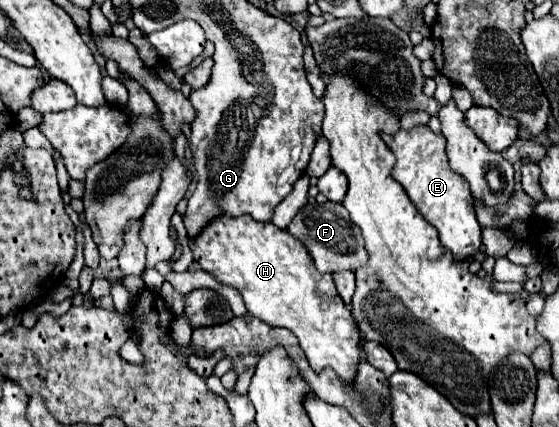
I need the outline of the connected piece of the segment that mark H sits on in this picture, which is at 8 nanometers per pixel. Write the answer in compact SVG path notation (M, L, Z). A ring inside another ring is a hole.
M222 214L210 220L196 238L188 240L200 268L220 284L238 290L252 316L296 334L312 370L320 372L324 366L332 366L346 382L352 380L362 352L358 326L346 304L342 304L332 276L316 270L310 252L298 238L270 222L256 222L248 214Z

